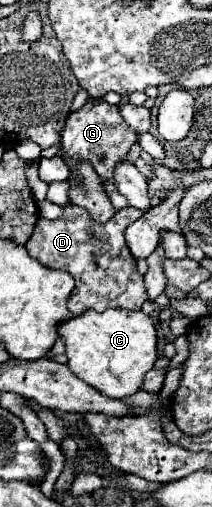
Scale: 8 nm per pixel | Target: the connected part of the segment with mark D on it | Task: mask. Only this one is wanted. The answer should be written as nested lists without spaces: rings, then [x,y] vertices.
[[[76,204],[62,206],[64,214],[58,220],[38,218],[34,224],[34,232],[26,242],[26,250],[34,256],[40,264],[48,268],[66,270],[74,276],[76,286],[72,296],[68,298],[68,310],[72,316],[82,314],[84,310],[106,310],[106,308],[126,308],[126,310],[140,310],[142,302],[146,300],[146,288],[142,282],[142,274],[136,268],[134,256],[124,242],[124,230],[128,224],[138,220],[144,212],[136,208],[120,208],[116,216],[112,216],[106,224],[98,224],[90,218],[84,208]]]

